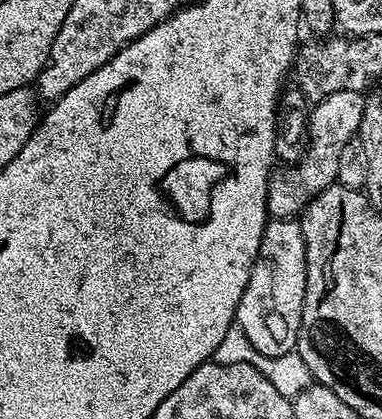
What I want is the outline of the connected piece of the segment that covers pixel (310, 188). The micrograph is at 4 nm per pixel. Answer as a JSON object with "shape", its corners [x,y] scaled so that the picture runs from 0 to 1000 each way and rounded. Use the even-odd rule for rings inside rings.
{"shape":[[[942,217],[866,222],[866,232],[832,236],[806,267],[809,346],[785,382],[717,406],[699,442],[699,504],[707,516],[754,523],[785,516],[806,477],[846,451],[882,437],[887,365],[932,325],[940,289],[950,284],[955,227]]]}

